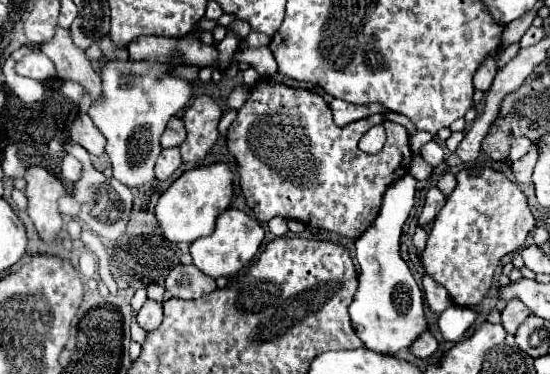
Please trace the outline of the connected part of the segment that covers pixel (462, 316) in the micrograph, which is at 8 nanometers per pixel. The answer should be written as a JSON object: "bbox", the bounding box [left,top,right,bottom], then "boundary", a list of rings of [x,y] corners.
{"bbox":[439,306,479,342],"boundary":[[[449,306],[441,318],[439,318],[439,330],[445,340],[459,342],[465,332],[471,328],[471,324],[477,320],[479,312],[475,308],[461,308],[461,306]]]}

